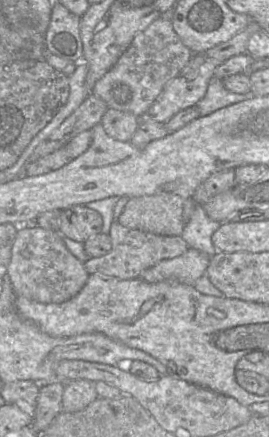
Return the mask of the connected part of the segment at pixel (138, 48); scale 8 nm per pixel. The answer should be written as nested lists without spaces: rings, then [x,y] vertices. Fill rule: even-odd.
[[[159,18],[135,36],[114,66],[96,82],[91,93],[102,99],[108,108],[141,117],[193,55],[175,33],[171,20]]]

